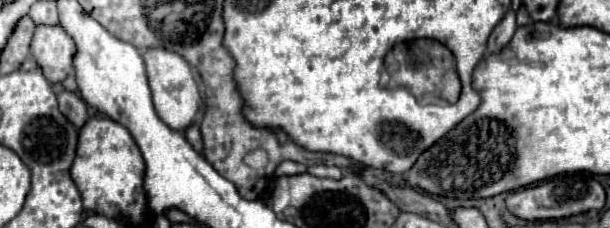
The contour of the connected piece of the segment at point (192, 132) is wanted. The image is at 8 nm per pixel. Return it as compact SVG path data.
M193 122L187 130L185 130L185 136L189 140L189 144L201 154L203 152L203 138L201 138L201 132L199 132L199 124Z

